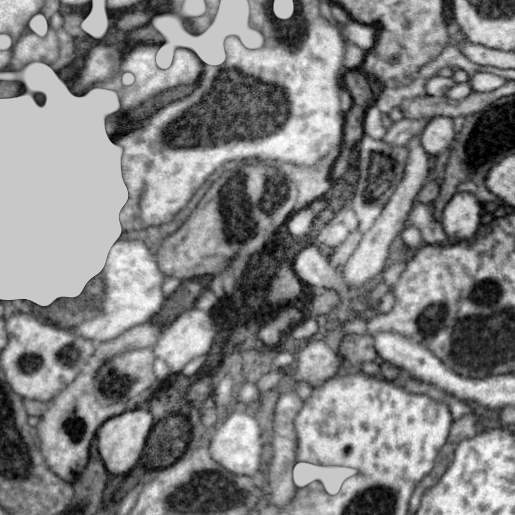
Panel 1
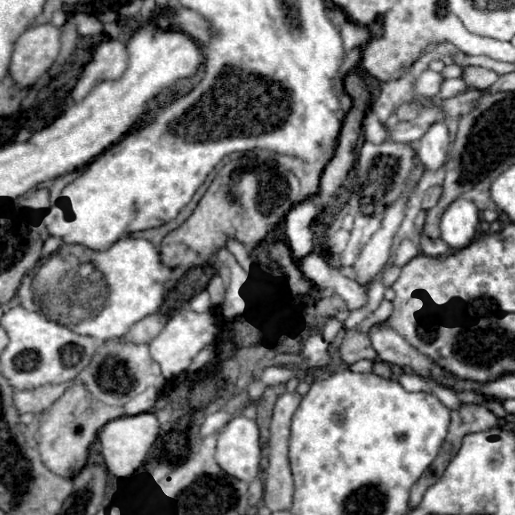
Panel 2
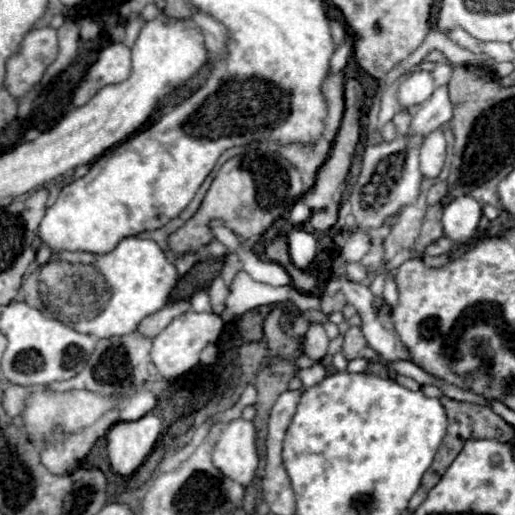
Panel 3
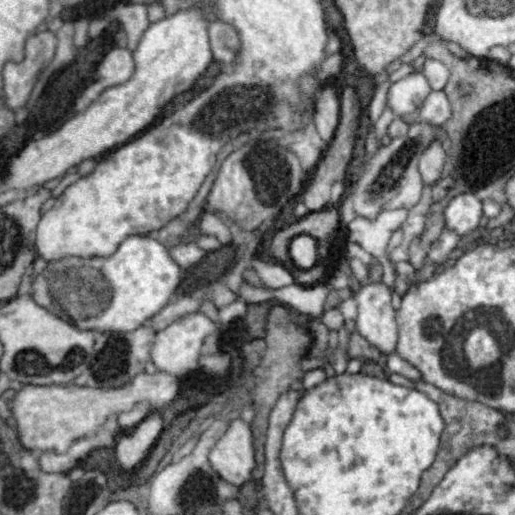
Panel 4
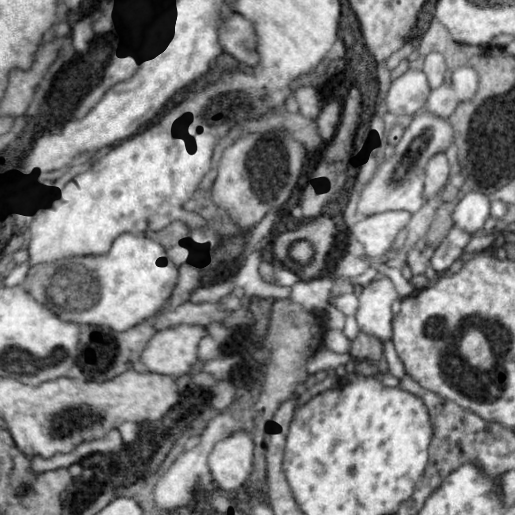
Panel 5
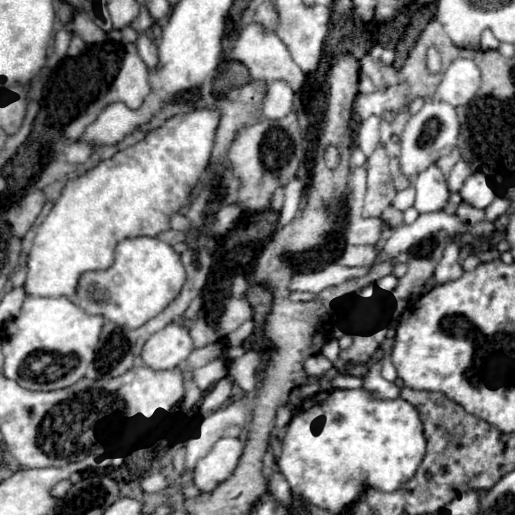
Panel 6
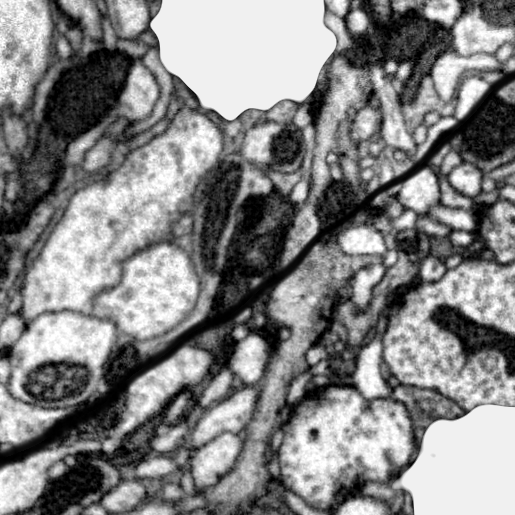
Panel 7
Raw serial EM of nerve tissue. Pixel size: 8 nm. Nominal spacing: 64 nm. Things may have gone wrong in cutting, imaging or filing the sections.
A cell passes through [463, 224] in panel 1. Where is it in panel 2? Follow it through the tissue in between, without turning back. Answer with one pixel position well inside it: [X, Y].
[458, 227]

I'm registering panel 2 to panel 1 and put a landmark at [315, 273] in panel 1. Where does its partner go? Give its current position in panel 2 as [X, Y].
[317, 275]

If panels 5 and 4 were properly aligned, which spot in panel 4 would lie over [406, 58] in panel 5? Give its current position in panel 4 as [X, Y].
[402, 64]

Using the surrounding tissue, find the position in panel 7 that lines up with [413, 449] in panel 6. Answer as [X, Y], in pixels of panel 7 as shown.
[409, 445]

